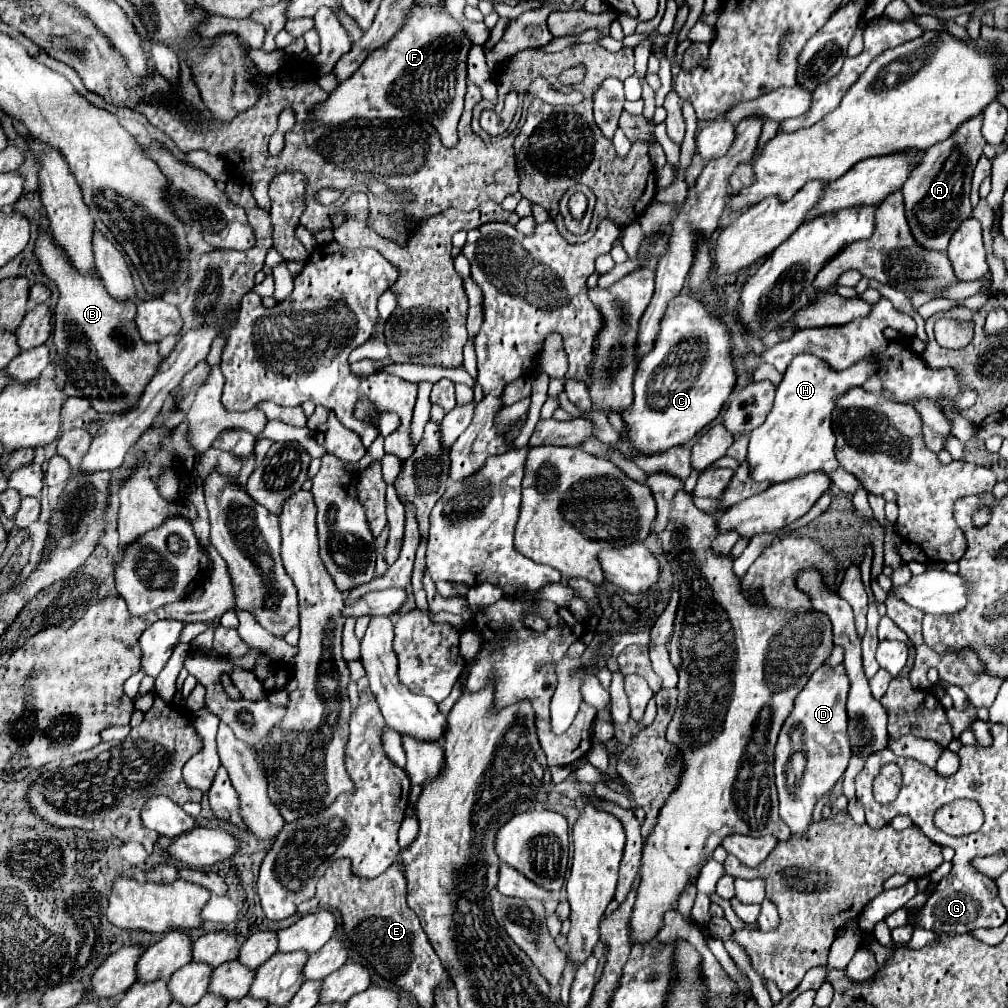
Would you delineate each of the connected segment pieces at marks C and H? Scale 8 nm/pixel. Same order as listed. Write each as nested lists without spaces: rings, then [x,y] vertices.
[[[678,295],[662,319],[654,349],[638,363],[634,377],[634,401],[632,407],[628,407],[628,411],[622,415],[626,429],[622,433],[622,443],[618,443],[614,449],[618,449],[626,459],[634,459],[636,455],[654,455],[662,453],[664,449],[684,445],[712,419],[716,419],[724,401],[732,393],[734,383],[736,375],[730,357],[730,335],[726,327],[720,323],[720,319],[712,317],[698,299]]]
[[[798,355],[784,373],[784,381],[780,383],[780,387],[776,391],[774,407],[768,413],[766,421],[750,433],[750,445],[748,445],[748,455],[746,455],[746,461],[750,465],[750,477],[754,481],[782,483],[782,481],[790,481],[790,479],[796,479],[796,477],[812,473],[812,471],[824,471],[824,473],[828,473],[828,477],[832,479],[832,483],[836,487],[840,487],[846,493],[854,493],[860,487],[860,481],[854,479],[854,475],[850,475],[848,471],[844,471],[840,467],[840,463],[836,461],[836,455],[834,455],[834,441],[836,439],[832,433],[830,415],[832,415],[832,409],[834,409],[838,395],[844,395],[850,387],[864,385],[868,375],[872,375],[872,363],[854,363],[846,371],[836,373],[814,355]]]

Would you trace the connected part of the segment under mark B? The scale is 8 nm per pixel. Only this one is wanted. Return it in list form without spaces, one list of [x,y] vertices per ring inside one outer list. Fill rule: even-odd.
[[[40,235],[36,241],[36,255],[40,259],[42,271],[44,275],[56,283],[58,291],[60,291],[60,301],[54,309],[54,345],[56,345],[56,353],[54,353],[54,365],[56,365],[56,383],[62,387],[62,391],[66,395],[82,395],[84,399],[88,399],[88,403],[92,405],[92,409],[96,409],[98,413],[116,413],[116,415],[124,415],[124,411],[132,411],[132,407],[136,407],[136,403],[140,401],[140,395],[144,391],[144,387],[150,383],[152,375],[156,375],[160,363],[164,361],[164,357],[160,357],[158,353],[158,345],[146,345],[138,331],[136,331],[136,305],[134,303],[118,303],[114,301],[102,279],[94,279],[94,277],[84,277],[80,275],[64,257],[64,251],[48,237],[48,235]]]

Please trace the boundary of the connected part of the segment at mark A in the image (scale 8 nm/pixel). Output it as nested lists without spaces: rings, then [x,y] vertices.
[[[976,115],[976,119],[968,119],[968,123],[962,123],[956,129],[956,135],[950,135],[944,143],[936,143],[934,147],[930,147],[922,163],[912,171],[902,187],[904,209],[908,215],[912,237],[924,249],[946,251],[952,233],[966,217],[972,215],[970,179],[984,147],[980,127],[982,115]]]

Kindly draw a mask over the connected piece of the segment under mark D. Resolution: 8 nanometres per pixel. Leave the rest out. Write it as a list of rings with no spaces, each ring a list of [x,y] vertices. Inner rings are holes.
[[[822,665],[812,673],[806,687],[798,693],[798,697],[794,699],[794,709],[782,725],[776,743],[774,773],[776,773],[776,787],[780,797],[780,815],[792,833],[804,833],[808,829],[816,801],[836,785],[836,781],[842,777],[852,757],[848,743],[848,715],[846,715],[848,687],[850,683],[848,677],[844,675],[842,665],[838,667]],[[794,729],[802,733],[802,741],[792,739]],[[794,745],[802,745],[802,753],[806,757],[806,769],[802,773],[802,779],[790,785],[786,779],[786,767],[790,761],[790,753],[794,751]]]

